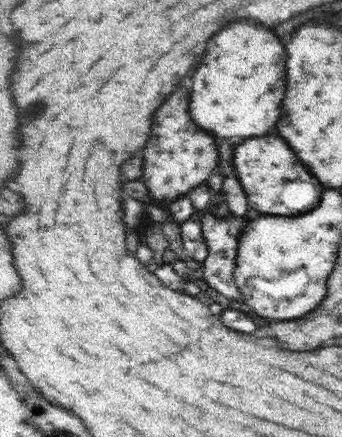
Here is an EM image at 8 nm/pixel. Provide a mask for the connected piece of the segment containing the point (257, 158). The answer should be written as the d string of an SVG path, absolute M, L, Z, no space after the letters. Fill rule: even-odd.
M262 136L262 138L248 138L246 142L238 144L234 148L234 166L238 172L238 178L242 182L242 188L246 190L247 203L250 210L256 208L258 212L264 214L278 214L278 216L296 216L310 210L302 208L316 208L320 204L320 182L304 168L304 164L298 160L298 156L290 150L290 146L280 138L280 136ZM286 184L296 184L294 194L286 192L286 198L280 196L284 192L282 186ZM300 184L310 184L312 192L308 190L306 196L302 196L302 188L310 186L300 186Z

